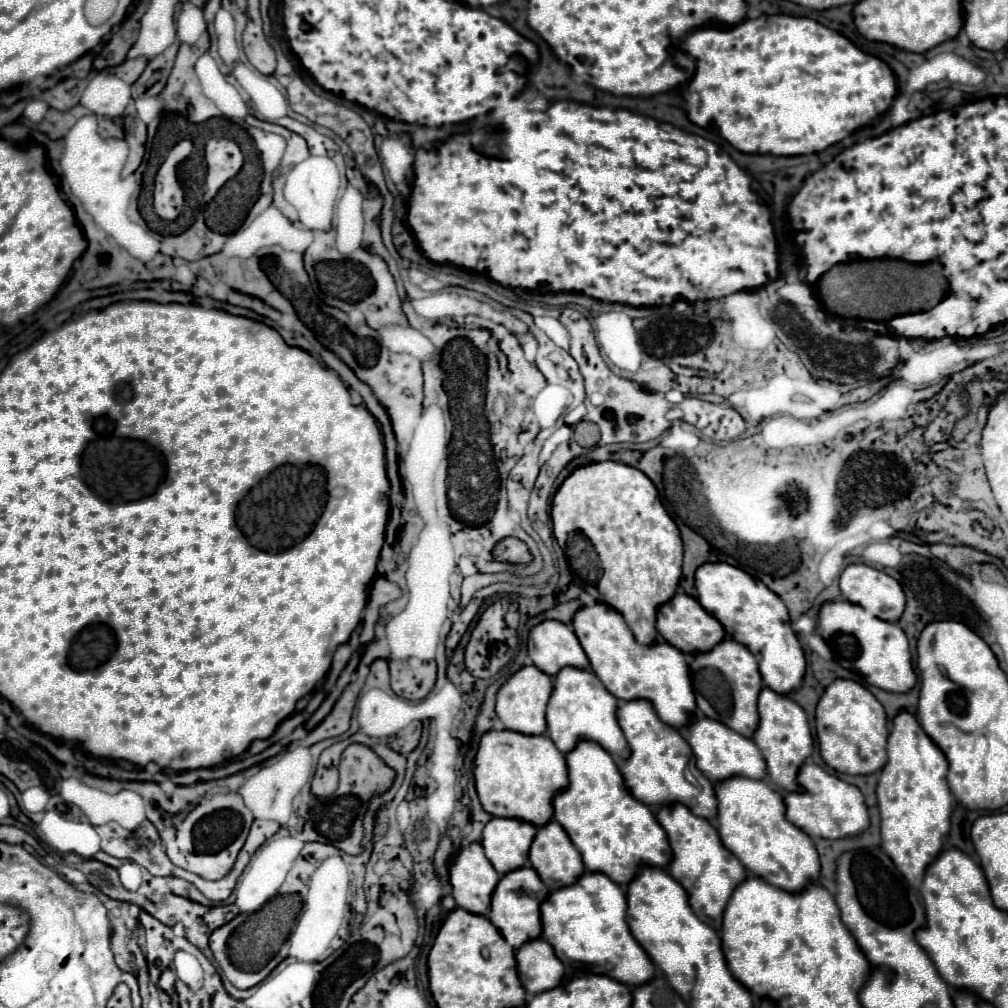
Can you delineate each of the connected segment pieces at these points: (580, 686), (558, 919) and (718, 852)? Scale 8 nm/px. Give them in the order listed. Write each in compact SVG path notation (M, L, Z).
M563 667L555 679L553 679L553 693L547 703L547 731L549 739L555 743L555 747L563 753L569 753L569 749L575 747L579 737L585 737L589 741L599 743L605 751L627 757L627 741L621 733L621 727L615 717L617 699L601 685L601 681L595 677L595 673L587 669L577 667Z
M585 871L573 885L555 889L541 903L543 939L553 945L559 961L575 971L597 973L613 977L625 985L643 985L653 973L655 965L633 939L625 923L625 891L603 873Z
M669 803L661 805L655 813L659 825L665 829L669 837L669 845L673 851L671 863L667 867L669 875L681 883L681 887L689 895L689 905L695 911L695 915L719 931L723 921L723 909L733 893L733 889L747 877L745 867L737 861L733 853L729 853L721 839L717 829L703 817L697 817L689 813L689 809L681 803Z

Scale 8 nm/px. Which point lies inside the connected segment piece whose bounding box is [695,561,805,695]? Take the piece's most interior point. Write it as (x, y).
(754, 616)

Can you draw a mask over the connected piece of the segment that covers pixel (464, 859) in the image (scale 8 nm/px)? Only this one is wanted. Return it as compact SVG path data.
M469 843L449 857L449 883L457 907L483 915L489 909L491 893L499 881L479 843Z

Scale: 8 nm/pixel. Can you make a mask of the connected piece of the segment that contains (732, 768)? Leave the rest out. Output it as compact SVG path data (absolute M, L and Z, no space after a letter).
M705 715L693 717L687 729L689 729L687 743L693 749L697 769L713 783L727 779L727 777L733 777L733 775L743 775L749 779L763 777L765 761L761 757L761 751L757 749L757 745L753 745L751 739L741 737L739 733L733 733L733 729L725 729L725 725L721 725L719 721L709 721L709 717L705 717Z

